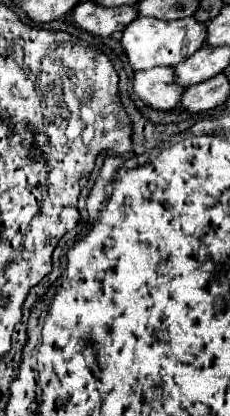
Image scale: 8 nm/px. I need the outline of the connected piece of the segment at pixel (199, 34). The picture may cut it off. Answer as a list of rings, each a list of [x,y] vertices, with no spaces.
[[[136,17],[122,31],[120,45],[128,55],[128,63],[134,71],[152,69],[152,67],[176,67],[180,61],[190,57],[196,49],[204,45],[204,25],[192,17],[176,21],[160,21],[154,17]]]

